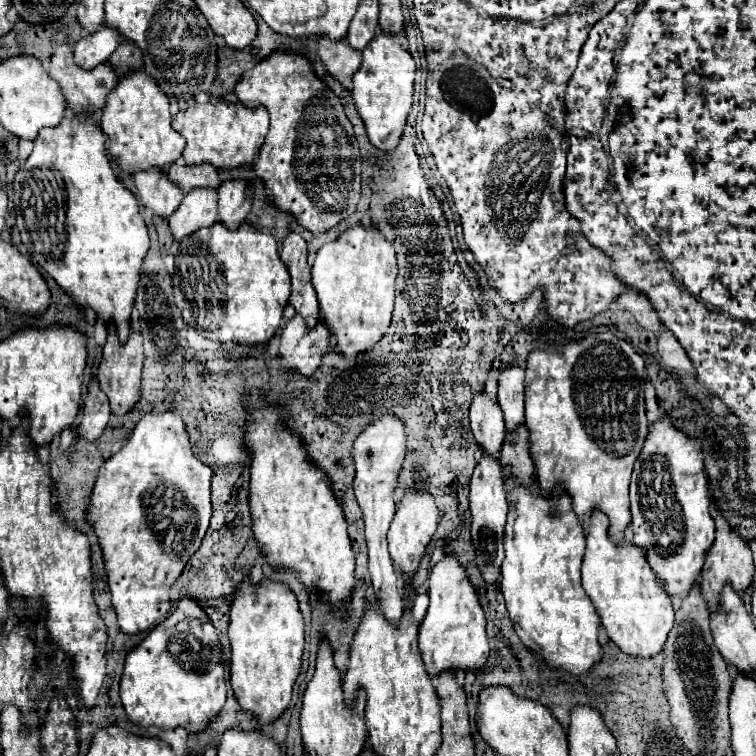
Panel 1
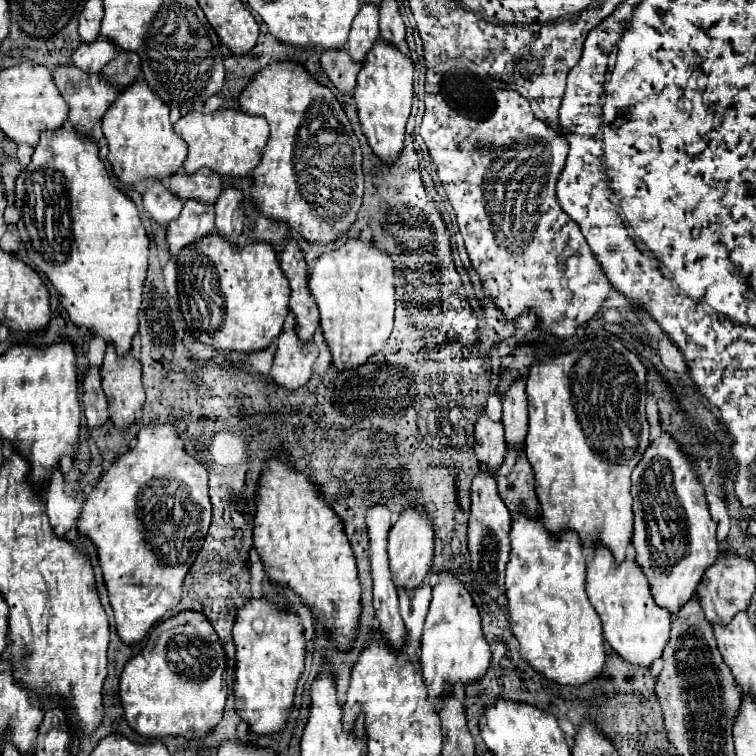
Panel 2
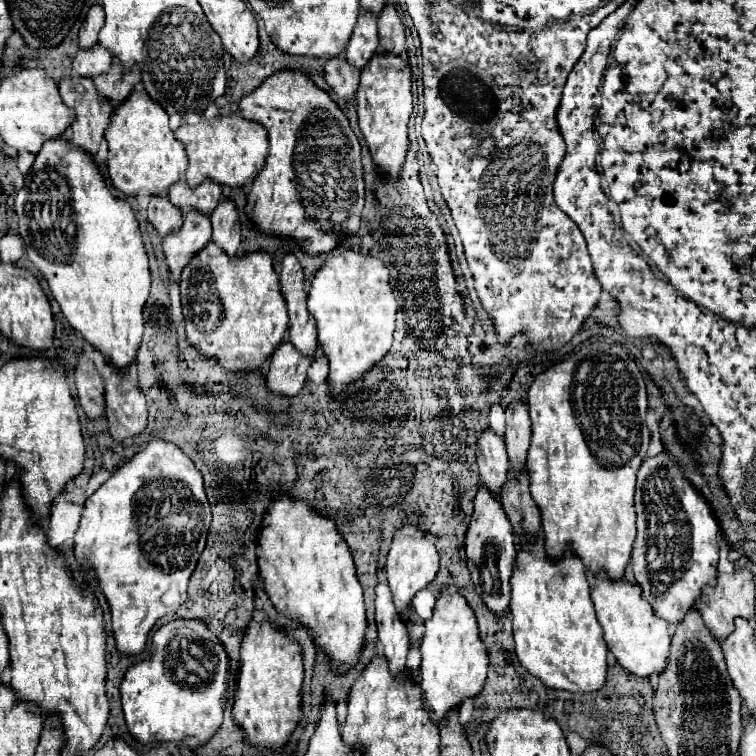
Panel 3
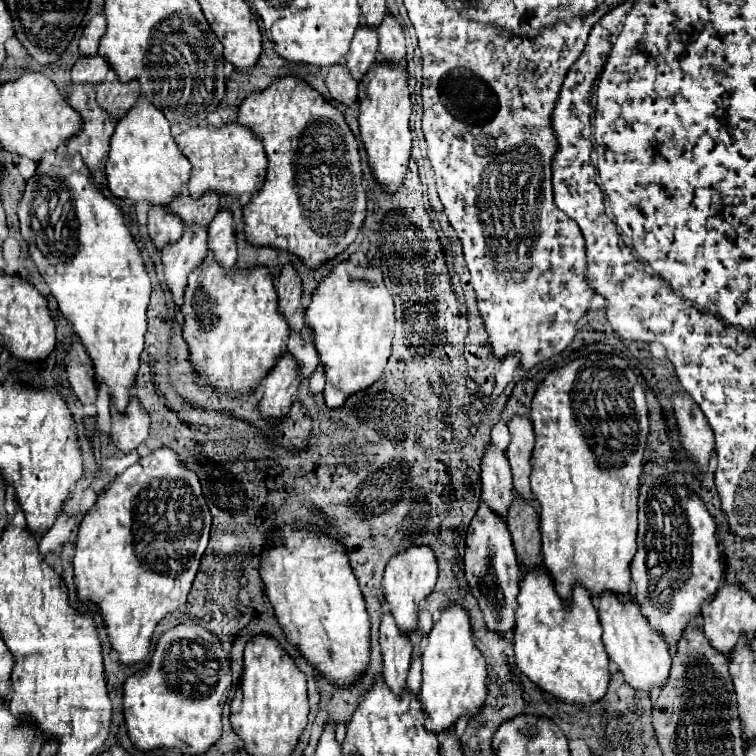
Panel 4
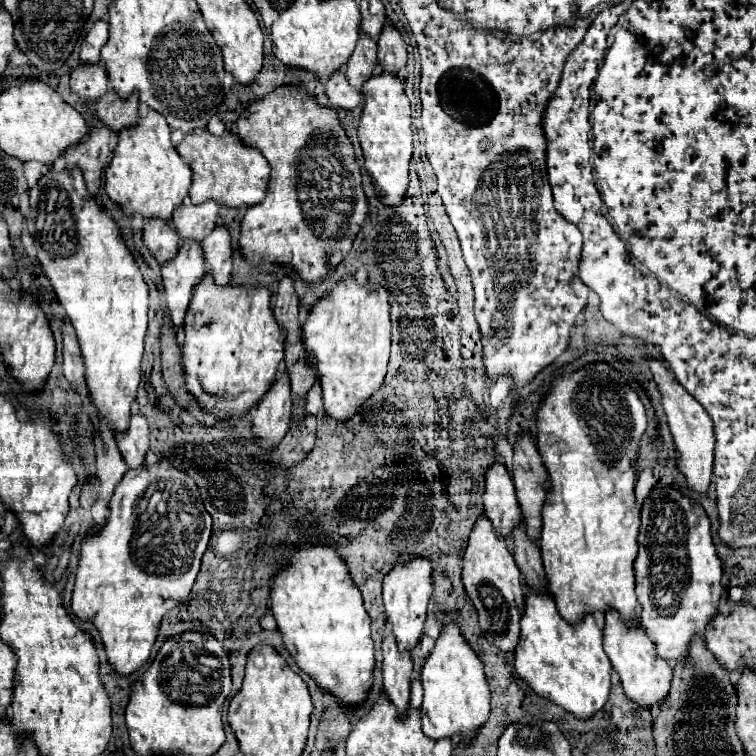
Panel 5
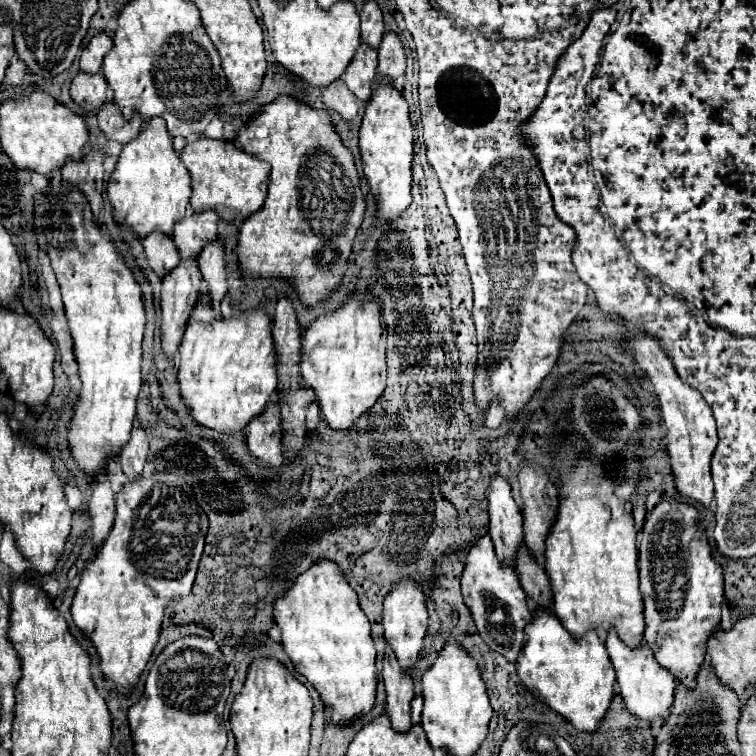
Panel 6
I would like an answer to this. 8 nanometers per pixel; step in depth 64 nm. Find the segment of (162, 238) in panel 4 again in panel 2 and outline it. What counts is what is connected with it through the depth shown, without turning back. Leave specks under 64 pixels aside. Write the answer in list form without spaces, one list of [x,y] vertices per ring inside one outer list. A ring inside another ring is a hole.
[[[144,180],[142,204],[144,204],[144,210],[158,224],[168,226],[168,222],[180,214],[184,202],[176,200],[176,196],[172,196],[172,192],[168,192],[168,186],[162,180]]]

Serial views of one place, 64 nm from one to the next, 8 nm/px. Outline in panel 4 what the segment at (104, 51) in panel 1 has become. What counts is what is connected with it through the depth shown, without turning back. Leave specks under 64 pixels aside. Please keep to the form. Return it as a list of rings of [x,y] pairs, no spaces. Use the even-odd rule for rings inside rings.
[[[80,56],[78,62],[72,68],[72,80],[74,82],[90,82],[90,84],[100,84],[108,78],[108,62],[104,56]]]

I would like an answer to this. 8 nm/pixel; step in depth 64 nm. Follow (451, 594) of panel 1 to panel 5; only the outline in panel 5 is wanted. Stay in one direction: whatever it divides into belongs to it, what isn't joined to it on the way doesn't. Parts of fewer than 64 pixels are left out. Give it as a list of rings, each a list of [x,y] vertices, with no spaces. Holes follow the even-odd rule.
[[[456,620],[446,622],[440,636],[434,642],[430,656],[422,668],[424,702],[422,702],[422,730],[428,738],[452,738],[460,734],[468,740],[488,720],[490,714],[490,690],[484,676],[484,664],[466,638],[460,632]]]

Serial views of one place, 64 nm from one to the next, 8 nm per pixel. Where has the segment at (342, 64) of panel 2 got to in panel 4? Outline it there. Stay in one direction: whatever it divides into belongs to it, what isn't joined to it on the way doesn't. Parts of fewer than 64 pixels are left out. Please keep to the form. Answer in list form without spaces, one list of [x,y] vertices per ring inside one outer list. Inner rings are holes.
[[[338,64],[336,68],[328,68],[326,74],[326,86],[330,90],[330,96],[338,102],[352,104],[358,94],[358,82],[356,78],[348,72],[346,64]]]

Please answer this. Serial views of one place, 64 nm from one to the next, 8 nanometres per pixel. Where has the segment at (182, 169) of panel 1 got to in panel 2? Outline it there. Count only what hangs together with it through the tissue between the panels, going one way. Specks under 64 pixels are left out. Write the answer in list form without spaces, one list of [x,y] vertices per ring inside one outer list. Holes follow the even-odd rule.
[[[200,168],[200,172],[194,172],[194,176],[188,176],[186,172],[176,172],[176,176],[170,176],[168,188],[178,194],[182,200],[196,198],[206,204],[214,204],[222,184],[220,176],[212,174],[210,168]]]

